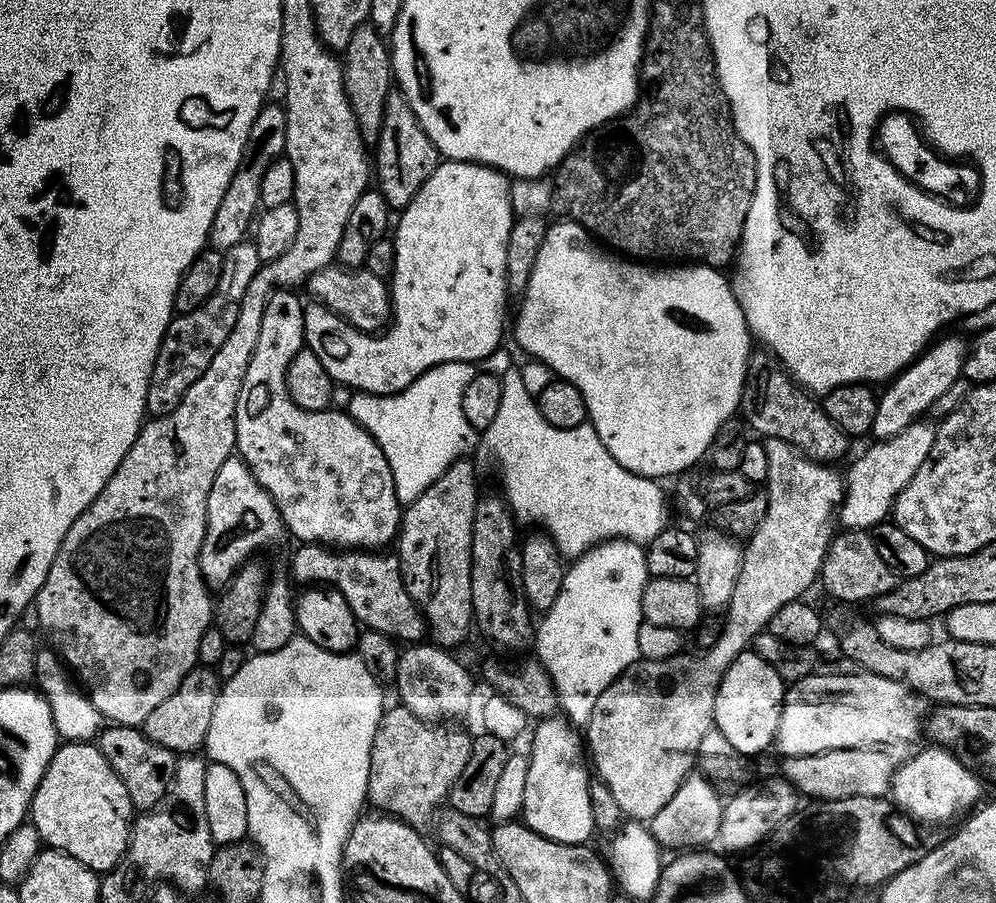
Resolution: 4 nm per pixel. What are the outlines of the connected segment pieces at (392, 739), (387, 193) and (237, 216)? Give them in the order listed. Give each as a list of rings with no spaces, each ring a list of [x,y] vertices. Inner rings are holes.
[[[403,706],[389,707],[380,720],[378,730],[374,734],[372,743],[372,761],[368,775],[368,800],[373,804],[373,809],[399,818],[413,826],[419,825],[419,820],[424,820],[436,807],[445,803],[448,790],[454,786],[458,774],[468,761],[472,749],[473,737],[459,732],[456,728],[436,728],[435,723],[421,720],[416,713]]]
[[[398,90],[389,92],[380,137],[374,141],[374,184],[386,198],[389,209],[403,210],[441,163],[439,150],[430,142],[426,130],[422,130],[410,102]]]
[[[265,106],[260,109],[258,118],[254,118],[248,131],[246,146],[242,150],[240,165],[234,170],[234,178],[230,178],[230,186],[226,186],[226,194],[222,194],[222,203],[214,213],[214,222],[210,222],[208,244],[211,251],[223,254],[231,252],[234,246],[245,243],[260,208],[262,174],[266,166],[270,166],[270,162],[284,156],[283,126],[284,118],[279,107]]]

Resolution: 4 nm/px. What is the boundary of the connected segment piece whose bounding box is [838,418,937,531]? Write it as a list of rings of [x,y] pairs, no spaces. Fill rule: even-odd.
[[[920,418],[915,421],[915,423],[910,424],[906,426],[905,429],[901,430],[900,433],[894,434],[893,437],[890,437],[888,439],[877,439],[862,456],[858,457],[852,464],[852,466],[849,468],[848,472],[845,473],[845,498],[843,503],[840,505],[838,509],[838,520],[840,523],[843,523],[842,526],[845,529],[848,530],[857,530],[857,531],[865,531],[870,530],[874,525],[881,523],[882,516],[880,516],[880,512],[884,512],[884,514],[891,513],[892,510],[892,503],[895,502],[895,500],[898,498],[898,494],[900,491],[903,490],[905,486],[908,485],[910,482],[910,478],[914,478],[918,474],[918,466],[922,466],[922,462],[926,462],[926,458],[930,454],[930,450],[934,446],[934,442],[936,441],[936,430],[937,425],[935,423],[933,424],[927,424],[927,419]]]

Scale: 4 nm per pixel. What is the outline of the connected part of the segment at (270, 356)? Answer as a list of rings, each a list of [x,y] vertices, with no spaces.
[[[277,290],[270,294],[270,298],[264,307],[261,326],[258,329],[258,346],[254,346],[254,354],[250,354],[250,366],[246,366],[246,374],[242,378],[242,386],[238,390],[236,399],[236,446],[235,451],[238,456],[252,469],[256,475],[256,480],[272,496],[276,504],[279,519],[284,519],[284,524],[297,536],[297,541],[310,544],[322,544],[325,546],[335,546],[340,550],[380,550],[397,539],[400,530],[400,517],[402,515],[402,505],[396,499],[396,487],[392,481],[390,468],[378,442],[366,429],[358,423],[353,416],[348,415],[344,410],[325,410],[318,412],[308,412],[302,406],[298,406],[291,400],[287,392],[287,368],[291,359],[298,354],[300,348],[305,347],[304,342],[304,309],[305,301],[300,301],[296,297],[297,293],[292,290]]]

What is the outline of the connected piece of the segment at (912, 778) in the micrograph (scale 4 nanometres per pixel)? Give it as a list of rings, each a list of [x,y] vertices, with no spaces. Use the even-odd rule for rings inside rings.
[[[928,746],[925,752],[918,753],[913,760],[906,761],[897,772],[895,770],[891,773],[892,803],[913,820],[925,820],[928,824],[944,824],[947,820],[954,819],[963,808],[971,809],[980,796],[980,780],[966,765],[959,762],[964,763],[949,749],[943,746]]]

